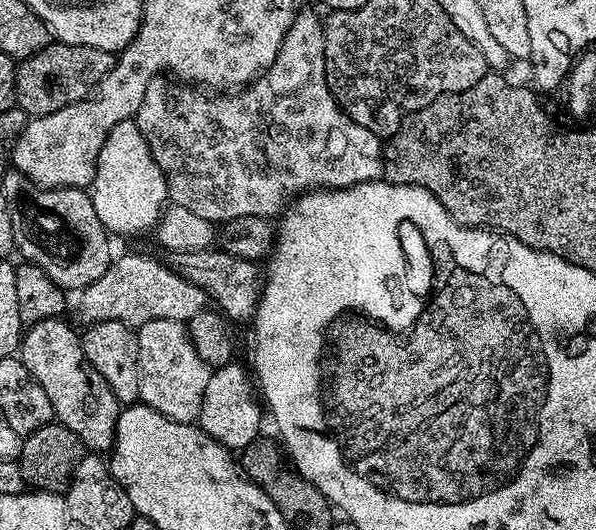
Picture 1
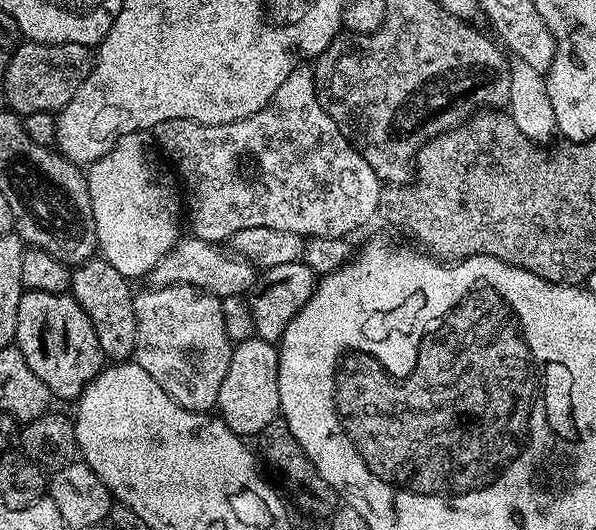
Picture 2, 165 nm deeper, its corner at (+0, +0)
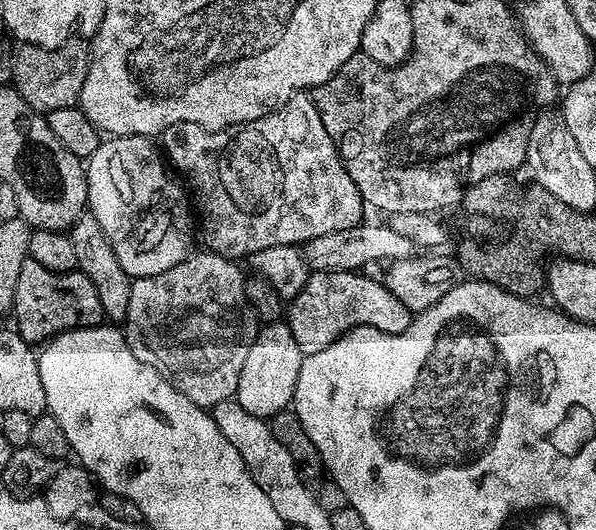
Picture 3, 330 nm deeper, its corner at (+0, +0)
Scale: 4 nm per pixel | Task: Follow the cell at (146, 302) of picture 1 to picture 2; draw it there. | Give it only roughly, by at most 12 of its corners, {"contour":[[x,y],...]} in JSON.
{"contour":[[181,235],[151,283],[244,296],[257,269],[211,240]]}

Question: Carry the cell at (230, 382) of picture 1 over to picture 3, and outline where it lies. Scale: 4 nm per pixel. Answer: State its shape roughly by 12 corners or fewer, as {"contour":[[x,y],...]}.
{"contour":[[286,322],[264,324],[234,399],[271,418],[285,411],[304,358]]}

